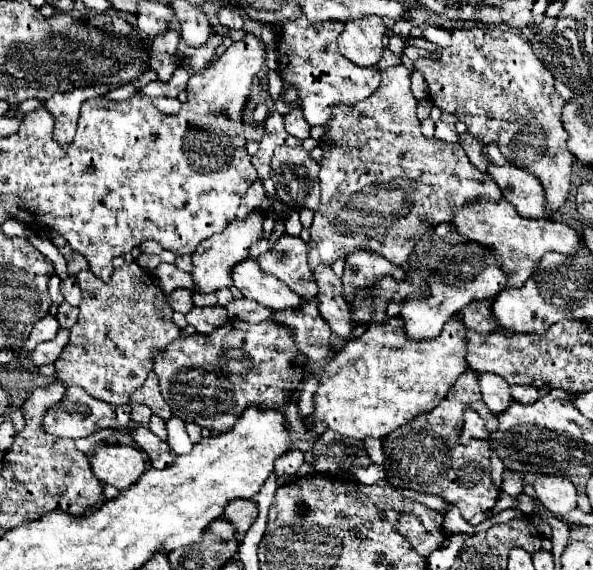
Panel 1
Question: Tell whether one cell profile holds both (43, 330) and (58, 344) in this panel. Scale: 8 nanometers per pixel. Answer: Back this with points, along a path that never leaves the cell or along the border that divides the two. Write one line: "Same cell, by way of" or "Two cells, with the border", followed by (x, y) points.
Two cells, with the border (30, 366), (29, 354), (40, 343), (54, 339), (61, 328)

